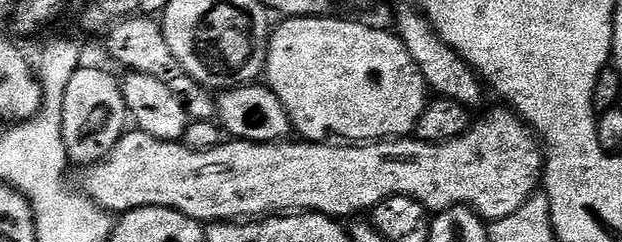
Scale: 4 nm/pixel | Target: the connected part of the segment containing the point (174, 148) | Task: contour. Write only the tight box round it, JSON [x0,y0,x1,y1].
[81,106,544,225]

